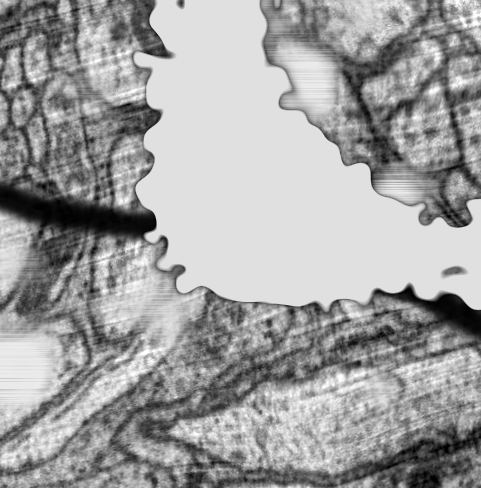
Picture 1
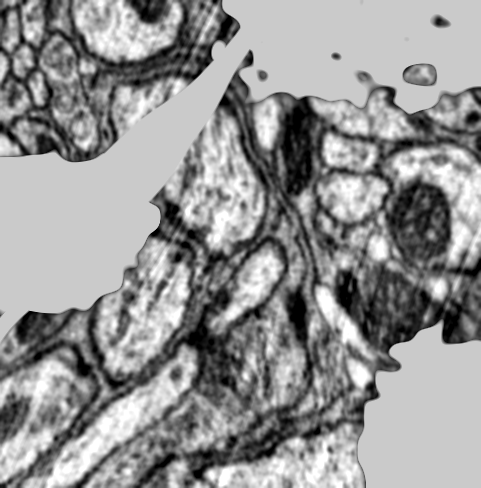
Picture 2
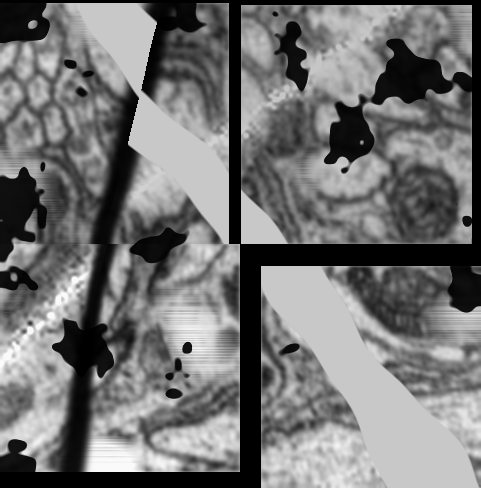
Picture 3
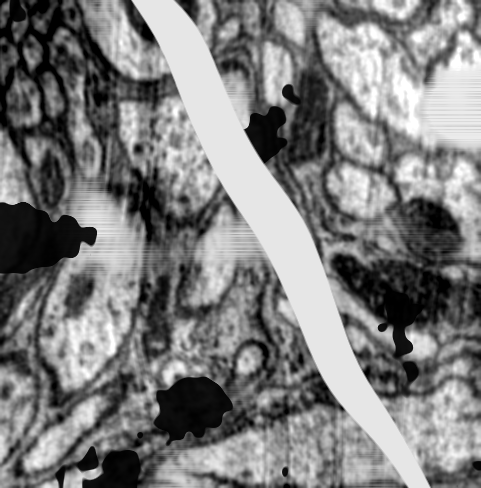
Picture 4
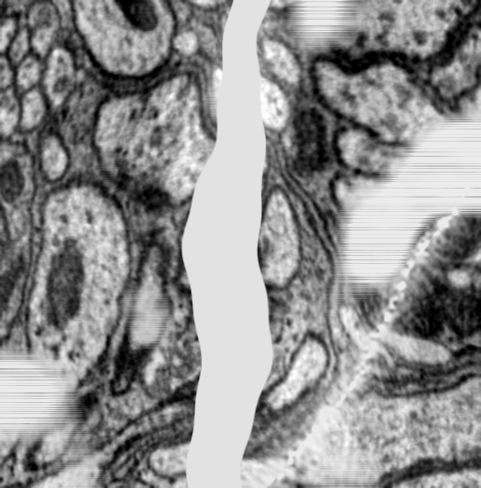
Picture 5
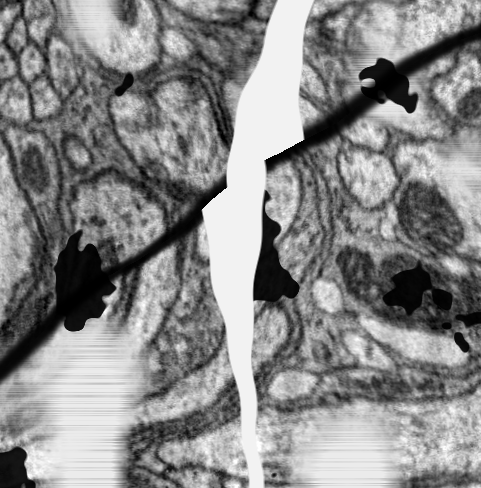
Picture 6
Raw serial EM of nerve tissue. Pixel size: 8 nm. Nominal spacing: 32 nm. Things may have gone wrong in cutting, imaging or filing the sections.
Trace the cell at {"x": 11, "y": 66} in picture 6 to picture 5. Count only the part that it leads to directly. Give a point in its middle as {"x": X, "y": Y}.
{"x": 0, "y": 77}

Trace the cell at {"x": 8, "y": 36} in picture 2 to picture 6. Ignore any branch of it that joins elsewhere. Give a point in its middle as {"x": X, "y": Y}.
{"x": 18, "y": 38}

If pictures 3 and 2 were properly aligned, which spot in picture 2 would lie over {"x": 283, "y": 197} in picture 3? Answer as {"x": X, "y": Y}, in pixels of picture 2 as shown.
{"x": 306, "y": 225}

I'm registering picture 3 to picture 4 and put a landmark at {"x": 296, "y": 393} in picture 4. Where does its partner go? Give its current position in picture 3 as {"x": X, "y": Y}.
{"x": 310, "y": 413}

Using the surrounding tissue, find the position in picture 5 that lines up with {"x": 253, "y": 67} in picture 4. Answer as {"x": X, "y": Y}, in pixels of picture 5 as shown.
{"x": 205, "y": 90}

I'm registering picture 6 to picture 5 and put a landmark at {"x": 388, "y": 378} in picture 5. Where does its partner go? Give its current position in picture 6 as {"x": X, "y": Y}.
{"x": 379, "y": 378}

